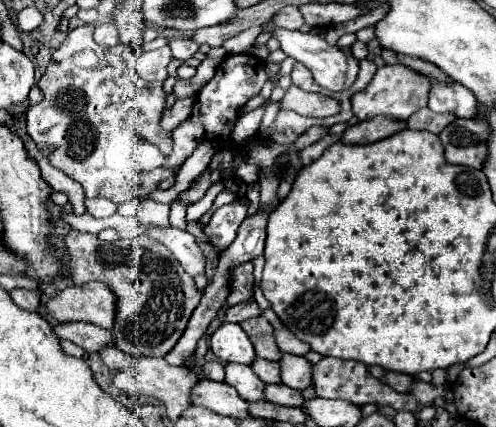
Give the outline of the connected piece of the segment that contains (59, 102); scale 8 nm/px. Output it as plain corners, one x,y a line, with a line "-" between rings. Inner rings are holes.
91,24
71,30
71,32
67,34
65,42
53,52
51,62
49,62
45,74
43,74
41,80
37,82
37,86
43,90
45,98
43,98
41,104
29,108
29,112
27,112
27,132
29,132
29,136
33,138
33,142
35,142
39,148
51,150
49,156
47,156
49,162
51,162
51,166
63,170
67,176
71,176
73,180
77,180
77,182
83,186
87,198
104,197
111,200
116,205
123,204
126,201
131,202
131,200
135,200
135,198
137,198
137,200
149,200
149,194
159,188
159,182
163,182
163,180
171,178
179,172
179,169
175,170
175,168
173,168
173,170
169,170
169,168
159,167
165,164
165,156
161,153
165,153
168,156
173,149
173,138
171,138
171,136
173,136
173,134
171,134
173,130
163,130
163,126
161,126
161,116
163,116
163,106
165,106
165,98
163,98
163,90
161,90
163,84
161,84
161,82
145,82
145,80
141,80
141,76
137,78
137,72
135,72
135,60
137,60
137,56
135,56
135,52
133,52
133,48
131,48
129,44
122,44
120,40
117,44
113,44
113,46
103,46
103,44
99,44
99,42
95,40
95,30
97,30
97,27
91,26

